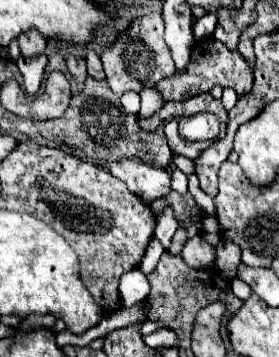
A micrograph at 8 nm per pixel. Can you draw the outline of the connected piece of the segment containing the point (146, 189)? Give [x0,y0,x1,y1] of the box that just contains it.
[102,159,170,205]

